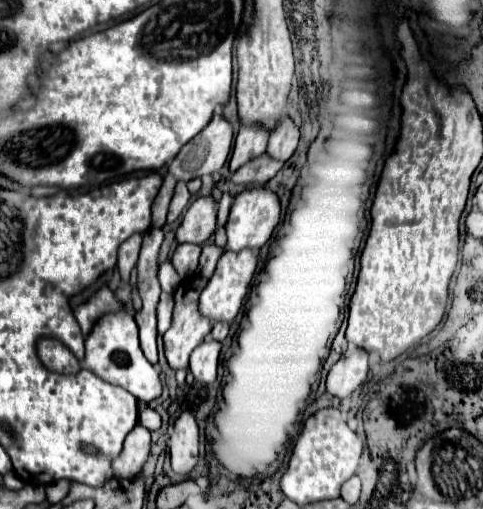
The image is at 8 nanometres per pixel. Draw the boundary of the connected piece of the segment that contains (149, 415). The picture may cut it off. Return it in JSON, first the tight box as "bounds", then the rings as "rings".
{"bounds":[140,408,162,430],"rings":[[[146,408],[146,410],[140,412],[140,424],[148,430],[158,430],[162,426],[162,420],[160,420],[160,414],[154,408]]]}

